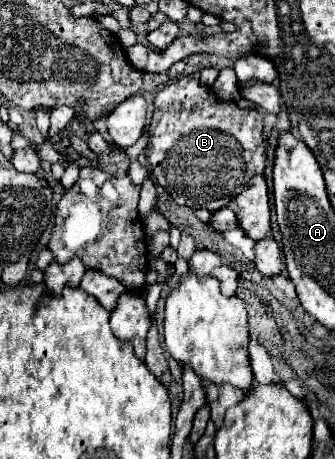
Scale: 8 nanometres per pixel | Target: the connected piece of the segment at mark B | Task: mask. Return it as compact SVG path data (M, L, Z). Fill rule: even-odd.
M198 72L178 78L176 82L158 90L154 98L154 114L150 122L150 140L144 148L144 156L152 166L156 182L174 198L176 204L190 208L206 208L216 212L230 204L234 196L246 188L252 176L264 172L266 152L262 134L262 116L252 108L238 108L236 102L220 100L212 88L202 86Z

